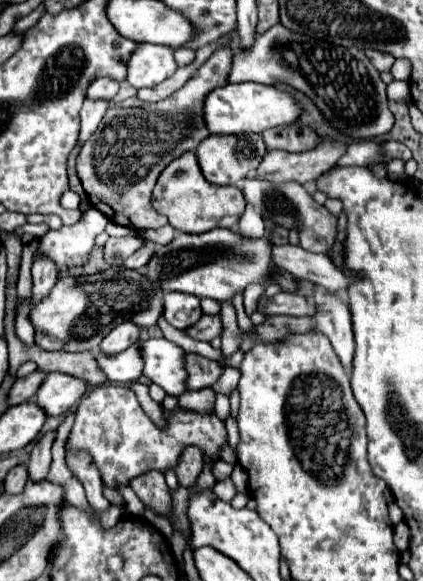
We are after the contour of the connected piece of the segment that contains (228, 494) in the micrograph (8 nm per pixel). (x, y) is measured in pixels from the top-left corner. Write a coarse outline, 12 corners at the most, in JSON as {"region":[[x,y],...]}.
{"region":[[232,479],[214,485],[214,495],[232,501],[236,495]]}

